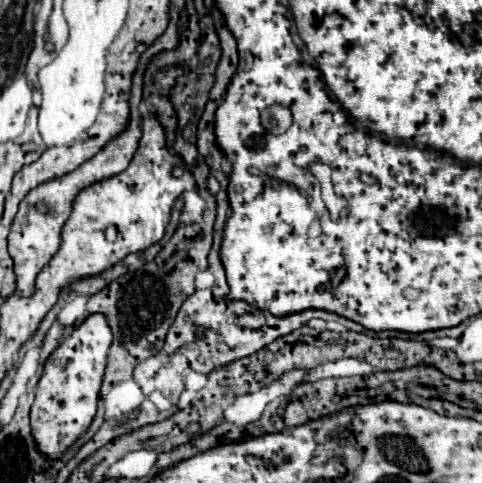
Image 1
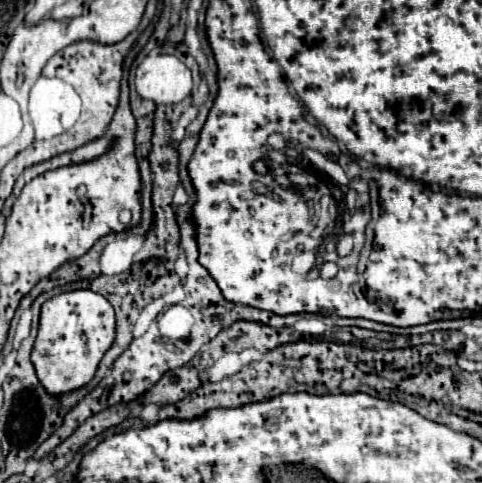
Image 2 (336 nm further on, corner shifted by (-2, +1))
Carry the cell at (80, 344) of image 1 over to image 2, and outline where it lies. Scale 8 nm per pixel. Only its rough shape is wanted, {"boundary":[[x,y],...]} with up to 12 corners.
{"boundary":[[78,289],[42,305],[32,363],[46,393],[88,385],[114,307]]}

